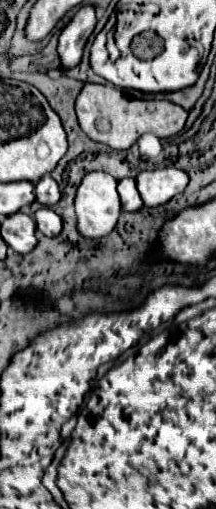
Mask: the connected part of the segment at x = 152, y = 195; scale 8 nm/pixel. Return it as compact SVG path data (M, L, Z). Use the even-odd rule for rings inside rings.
M177 167L141 171L137 175L137 189L147 207L157 207L167 203L171 197L179 195L187 183L189 175Z

